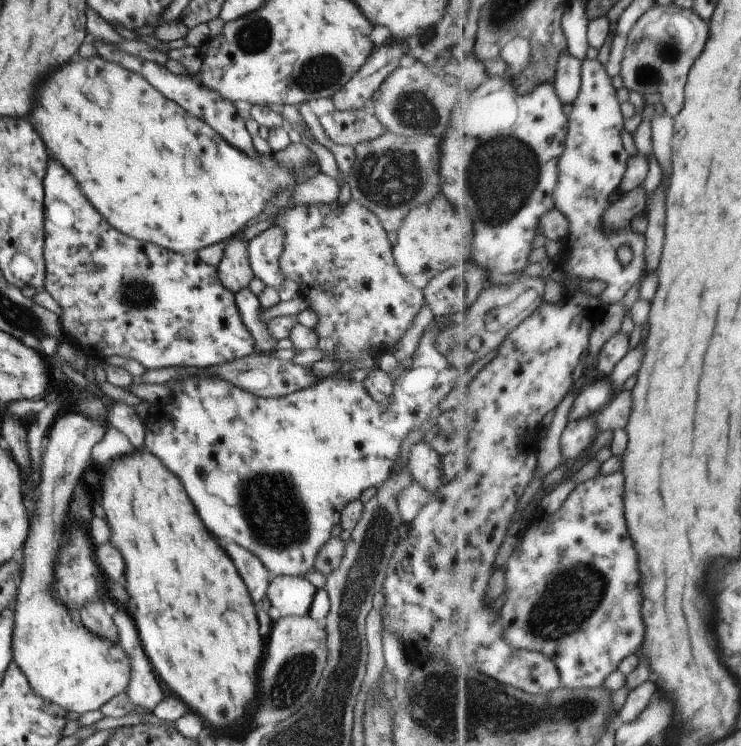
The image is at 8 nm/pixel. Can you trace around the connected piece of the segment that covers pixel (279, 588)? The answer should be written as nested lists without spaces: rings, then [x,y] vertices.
[[[271,576],[265,598],[273,608],[274,617],[301,617],[308,615],[315,589],[302,577]]]

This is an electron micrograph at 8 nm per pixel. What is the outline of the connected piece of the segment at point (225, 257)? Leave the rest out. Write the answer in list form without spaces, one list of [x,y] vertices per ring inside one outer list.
[[[240,230],[236,236],[225,242],[226,248],[217,266],[220,282],[233,293],[249,288],[255,276],[248,260],[249,242],[243,238],[243,234]]]

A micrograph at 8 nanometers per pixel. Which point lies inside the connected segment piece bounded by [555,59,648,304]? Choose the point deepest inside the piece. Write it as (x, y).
(593, 169)

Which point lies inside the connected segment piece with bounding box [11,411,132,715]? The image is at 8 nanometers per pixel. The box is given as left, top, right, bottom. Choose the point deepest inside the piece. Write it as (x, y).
(64, 662)

